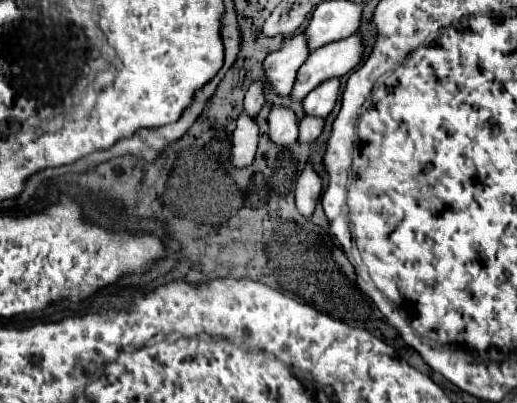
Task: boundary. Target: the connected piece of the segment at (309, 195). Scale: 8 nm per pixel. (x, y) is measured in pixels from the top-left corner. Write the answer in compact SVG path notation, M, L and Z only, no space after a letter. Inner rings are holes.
M306 165L296 183L296 209L302 217L306 219L312 217L314 207L320 199L320 191L322 191L322 179L314 173L310 165Z

